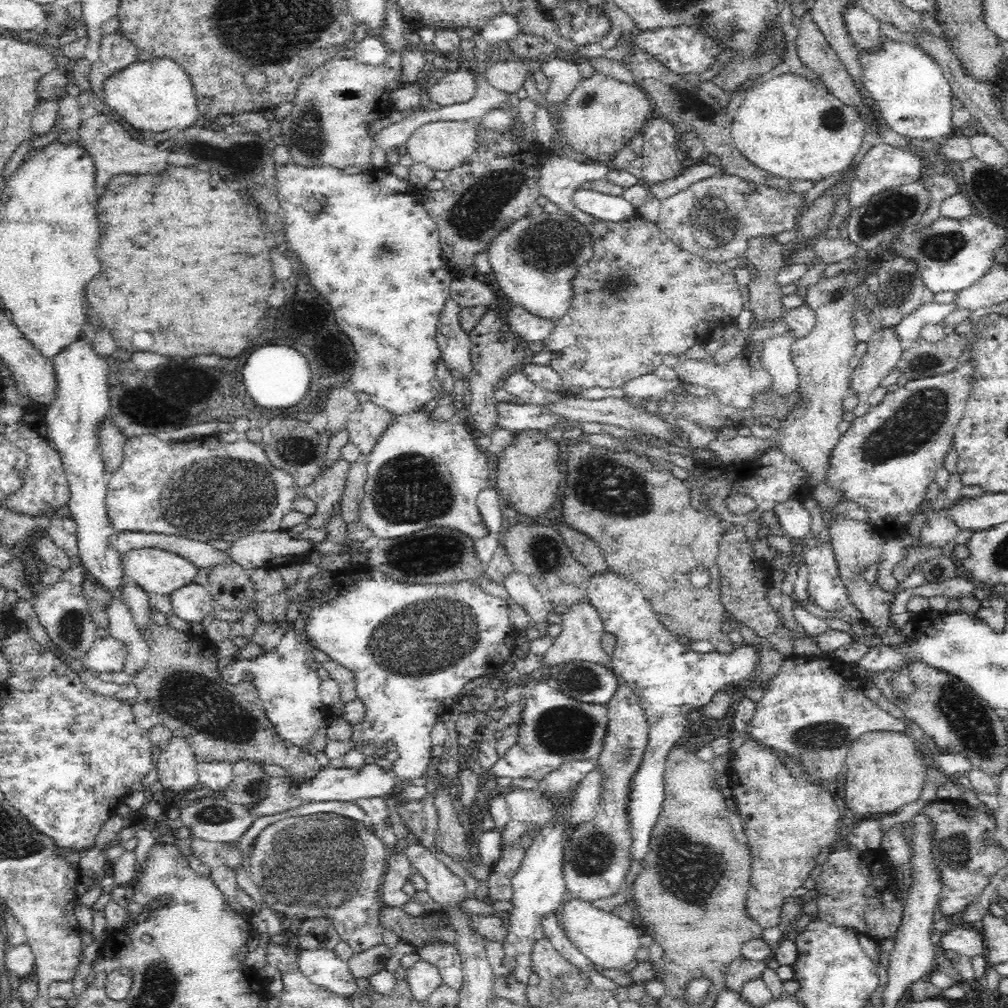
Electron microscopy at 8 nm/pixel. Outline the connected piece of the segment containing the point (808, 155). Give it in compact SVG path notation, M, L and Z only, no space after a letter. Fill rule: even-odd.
M785 71L757 82L733 110L732 137L742 154L785 179L822 180L850 166L864 138L862 117L808 76Z

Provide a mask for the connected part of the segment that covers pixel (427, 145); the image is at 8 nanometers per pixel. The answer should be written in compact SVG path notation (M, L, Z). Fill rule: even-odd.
M477 120L468 121L440 121L429 122L416 127L412 134L407 138L405 146L407 153L412 156L415 163L425 164L430 170L449 170L455 169L464 162L469 154L473 153L476 146L475 128L480 126Z

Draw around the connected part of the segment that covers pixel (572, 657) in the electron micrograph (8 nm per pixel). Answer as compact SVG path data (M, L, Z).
M587 594L582 595L562 613L560 626L562 626L560 634L554 638L549 649L543 654L542 664L545 667L550 668L557 664L579 660L604 664L611 669L613 665L612 658L605 653L601 645L601 636L605 633L602 617L600 617L596 606L592 605L592 601L590 601Z

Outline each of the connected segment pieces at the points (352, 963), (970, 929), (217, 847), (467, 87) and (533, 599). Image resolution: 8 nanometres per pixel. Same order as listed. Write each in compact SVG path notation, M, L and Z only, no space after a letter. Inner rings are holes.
M376 944L372 948L353 956L347 961L352 975L358 978L369 979L372 975L383 970L391 958L391 951L386 944Z
M965 925L942 935L939 944L942 949L956 951L972 959L982 955L985 941L979 926Z
M194 837L191 841L191 850L202 864L210 868L221 864L231 865L232 868L242 866L242 855L235 843L212 842Z
M452 72L436 83L432 83L426 91L431 102L440 106L450 106L468 102L477 90L476 75L466 72Z
M514 572L502 584L509 593L509 602L522 606L530 616L530 622L541 626L546 624L549 606L527 576Z

